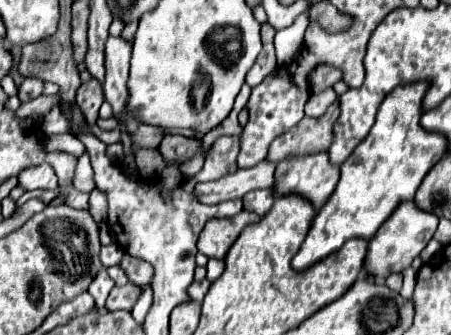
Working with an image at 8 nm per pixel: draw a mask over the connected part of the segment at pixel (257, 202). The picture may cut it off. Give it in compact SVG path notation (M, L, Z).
M270 189L250 191L250 193L244 197L244 209L250 209L250 211L258 213L260 217L272 207L272 203L274 203L274 191L270 191Z

